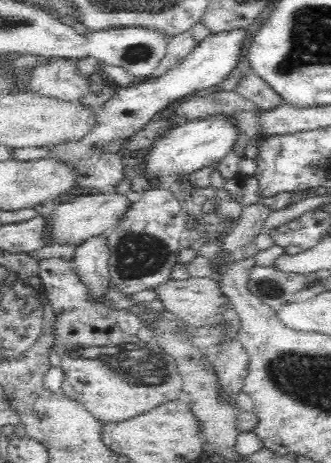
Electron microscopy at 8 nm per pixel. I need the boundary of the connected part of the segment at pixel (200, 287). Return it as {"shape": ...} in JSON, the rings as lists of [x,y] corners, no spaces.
{"shape":[[[211,277],[209,278],[193,278],[187,280],[165,280],[163,284],[155,286],[157,292],[157,300],[161,300],[164,310],[171,313],[173,317],[179,319],[184,324],[191,327],[217,327],[219,317],[217,314],[223,310],[223,302],[225,297],[221,289],[217,287],[217,283]]]}

